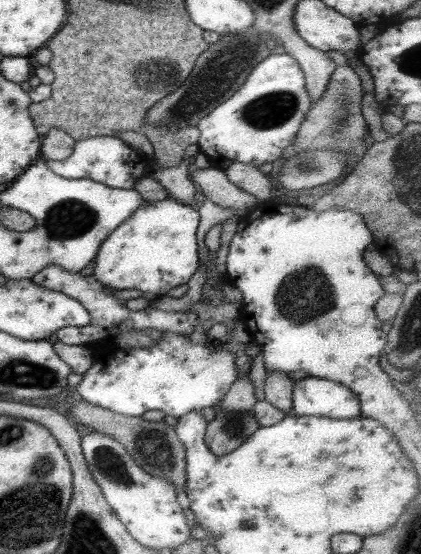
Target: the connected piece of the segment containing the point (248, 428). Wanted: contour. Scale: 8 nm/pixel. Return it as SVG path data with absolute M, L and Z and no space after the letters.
M217 411L214 418L206 422L204 429L205 446L215 457L231 454L258 429L258 422L251 411Z

